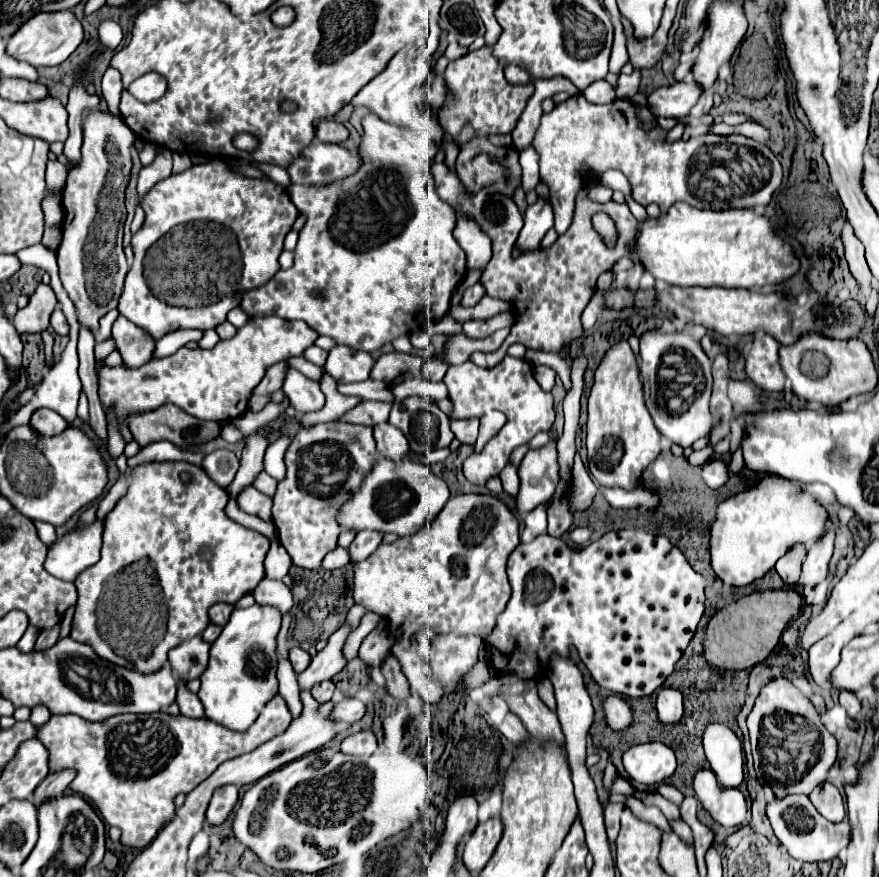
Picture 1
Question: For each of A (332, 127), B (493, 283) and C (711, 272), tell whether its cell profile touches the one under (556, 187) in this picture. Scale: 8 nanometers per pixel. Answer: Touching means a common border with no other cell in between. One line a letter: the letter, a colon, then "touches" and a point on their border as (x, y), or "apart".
A: apart
B: touches (575, 205)
C: touches (705, 209)

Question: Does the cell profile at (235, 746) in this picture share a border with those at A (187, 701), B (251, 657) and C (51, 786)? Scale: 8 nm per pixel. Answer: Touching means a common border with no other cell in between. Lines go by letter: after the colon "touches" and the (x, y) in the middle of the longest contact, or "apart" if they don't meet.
A: touches (191, 717)
B: touches (249, 726)
C: touches (65, 769)

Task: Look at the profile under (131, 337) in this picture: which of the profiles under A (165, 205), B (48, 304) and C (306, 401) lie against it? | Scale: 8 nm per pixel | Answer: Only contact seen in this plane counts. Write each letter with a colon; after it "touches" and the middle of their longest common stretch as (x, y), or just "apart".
A: touches (138, 326)
B: apart
C: apart

